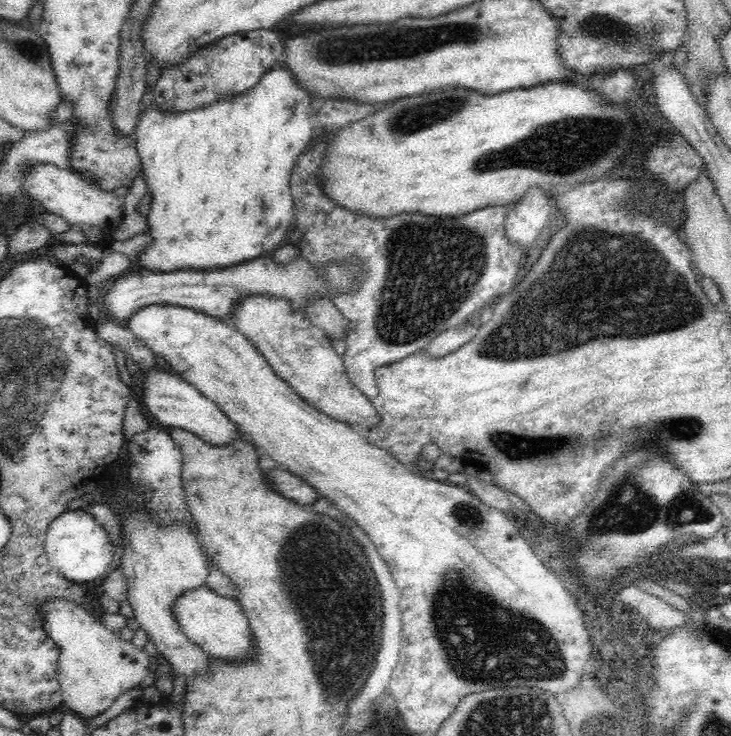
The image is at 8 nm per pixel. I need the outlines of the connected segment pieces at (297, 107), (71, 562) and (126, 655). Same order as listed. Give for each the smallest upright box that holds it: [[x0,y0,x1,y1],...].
[[134,66,317,272],[45,509,118,584],[41,599,150,720]]

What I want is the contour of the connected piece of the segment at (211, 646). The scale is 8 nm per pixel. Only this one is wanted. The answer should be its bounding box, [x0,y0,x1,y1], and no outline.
[172,584,252,660]

